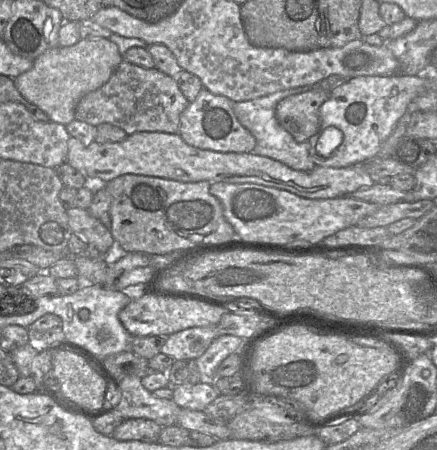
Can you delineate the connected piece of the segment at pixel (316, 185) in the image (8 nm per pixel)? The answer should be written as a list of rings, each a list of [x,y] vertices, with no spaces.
[[[135,132],[123,141],[84,145],[70,136],[67,161],[80,171],[92,185],[105,185],[125,174],[136,174],[171,179],[180,182],[255,183],[289,191],[307,199],[328,199],[349,196],[361,188],[369,188],[375,182],[364,169],[364,164],[344,168],[315,166],[310,171],[299,171],[272,158],[253,152],[217,152],[193,147],[178,133]]]

